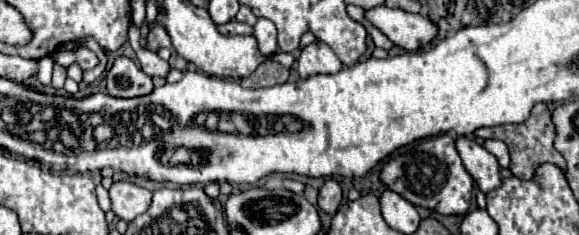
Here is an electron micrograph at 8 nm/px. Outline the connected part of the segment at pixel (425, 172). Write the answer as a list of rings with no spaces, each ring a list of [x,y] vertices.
[[[449,133],[427,137],[415,143],[409,151],[395,155],[383,165],[379,179],[387,189],[395,191],[405,201],[429,211],[437,211],[439,215],[465,215],[469,209],[473,179],[463,167],[455,149],[455,139]]]

